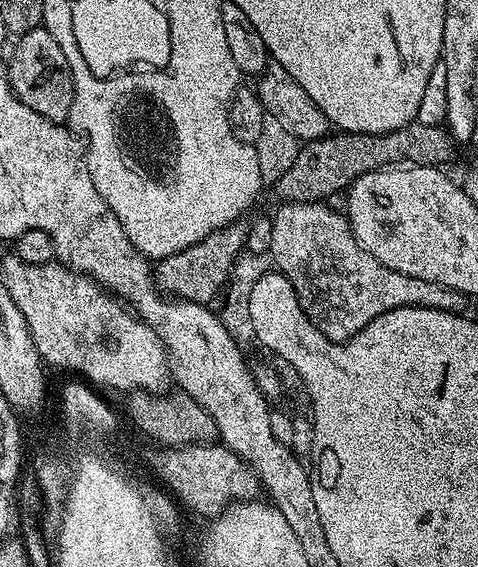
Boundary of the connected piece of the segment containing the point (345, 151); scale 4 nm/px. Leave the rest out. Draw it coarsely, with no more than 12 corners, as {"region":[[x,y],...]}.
{"region":[[448,127],[337,130],[300,145],[282,201],[325,202],[376,168],[445,166]]}

